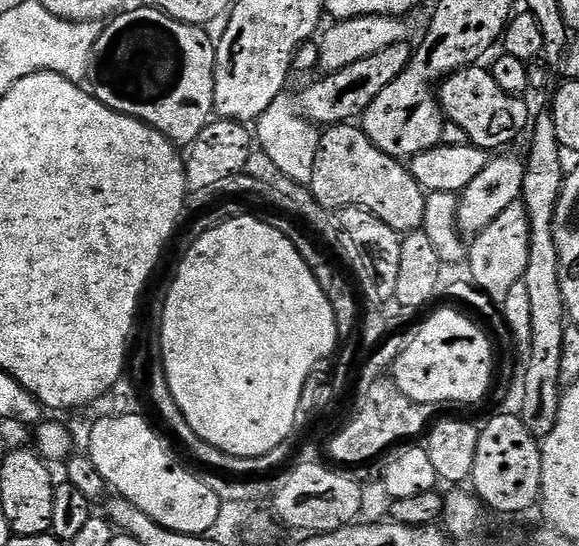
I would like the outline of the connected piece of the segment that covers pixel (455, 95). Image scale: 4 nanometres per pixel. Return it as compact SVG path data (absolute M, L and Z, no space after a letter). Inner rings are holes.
M486 67L456 71L441 82L437 94L438 100L442 102L445 120L457 123L462 130L468 131L470 144L487 151L505 150L502 149L505 145L512 144L522 132L527 132L532 121L532 112L525 105L525 100L503 91Z

